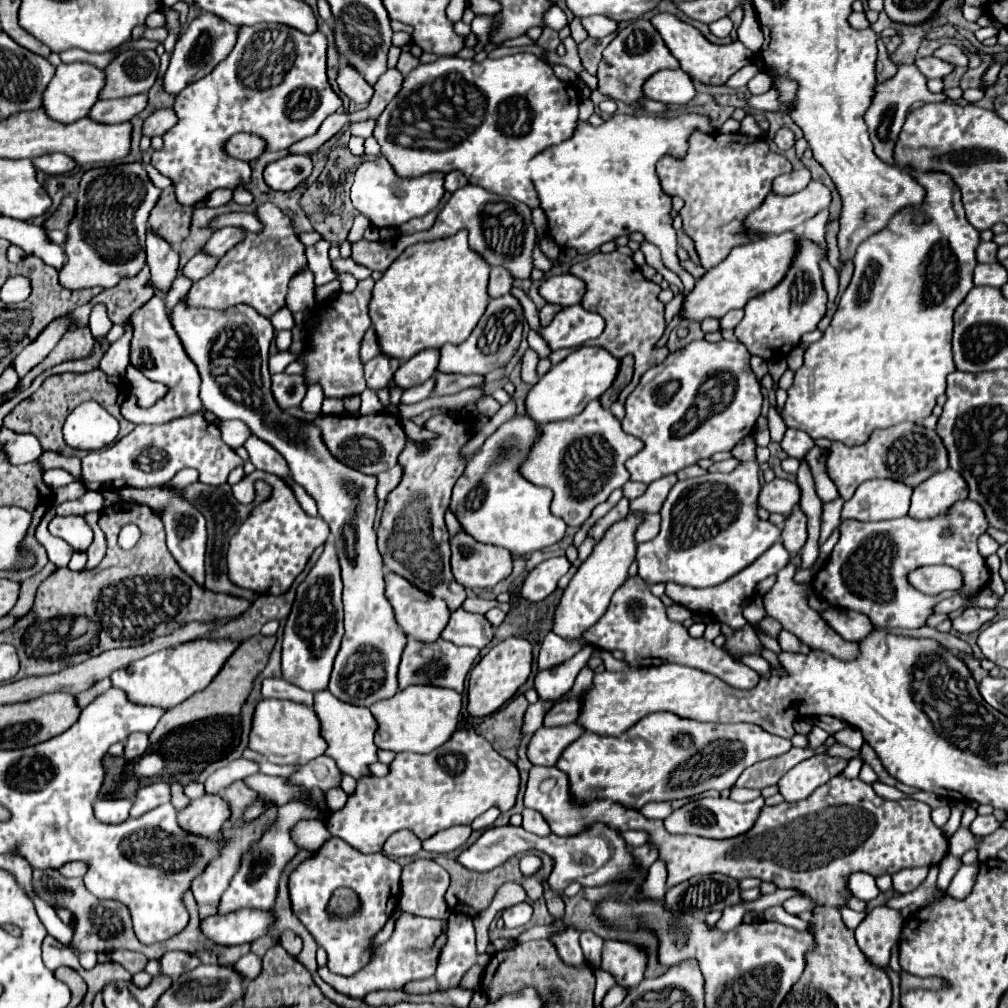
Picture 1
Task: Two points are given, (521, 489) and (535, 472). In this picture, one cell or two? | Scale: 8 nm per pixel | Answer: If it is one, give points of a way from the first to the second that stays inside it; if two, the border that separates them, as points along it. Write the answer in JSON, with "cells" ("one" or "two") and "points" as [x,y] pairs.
{"cells":"two","points":[[539,433],[536,439],[533,439],[533,444],[529,447],[528,453],[519,467],[519,473],[528,482],[552,490],[551,511],[553,514]]}

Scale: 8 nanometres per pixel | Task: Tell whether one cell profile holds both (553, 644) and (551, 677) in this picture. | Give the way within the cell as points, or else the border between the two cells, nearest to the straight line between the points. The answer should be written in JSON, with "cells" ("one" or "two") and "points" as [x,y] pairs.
{"cells":"two","points":[[539,669],[552,668],[552,666],[568,661],[587,645]]}

